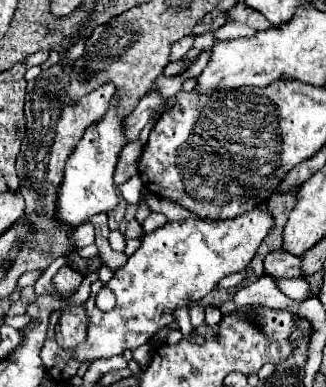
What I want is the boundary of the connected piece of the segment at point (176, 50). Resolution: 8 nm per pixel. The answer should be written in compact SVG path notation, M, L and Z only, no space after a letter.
M186 36L186 38L182 38L176 46L172 46L172 52L170 52L170 62L176 62L176 60L180 60L188 50L190 50L190 46L192 46L192 40L194 38L190 38L190 36Z

